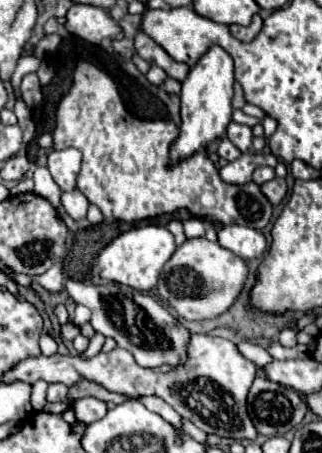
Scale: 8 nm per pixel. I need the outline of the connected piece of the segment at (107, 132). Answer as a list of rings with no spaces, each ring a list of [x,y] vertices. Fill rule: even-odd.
[[[79,61],[75,75],[73,75],[73,87],[69,93],[61,99],[57,107],[57,123],[55,123],[55,149],[75,147],[83,153],[83,165],[77,177],[77,189],[89,199],[89,203],[97,205],[105,217],[105,221],[137,221],[137,219],[149,219],[163,213],[173,213],[177,209],[187,209],[197,217],[219,221],[221,225],[245,225],[253,229],[263,229],[271,221],[271,203],[261,193],[257,183],[245,183],[245,185],[229,185],[221,181],[219,171],[211,163],[211,159],[205,153],[195,153],[193,157],[181,161],[179,165],[169,167],[169,143],[179,135],[179,129],[173,121],[169,120],[144,120],[137,119],[127,113],[117,85],[113,79],[97,69],[95,65],[87,61]],[[203,191],[211,191],[217,199],[215,209],[205,209],[199,203],[199,197]]]

